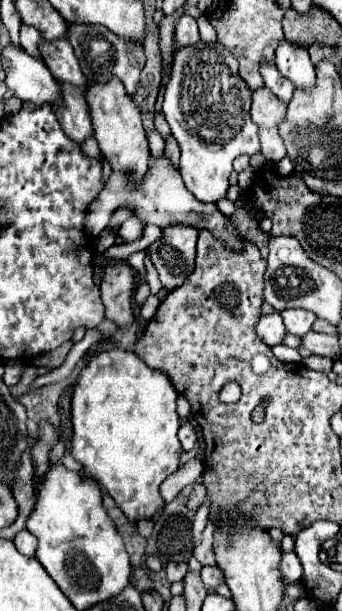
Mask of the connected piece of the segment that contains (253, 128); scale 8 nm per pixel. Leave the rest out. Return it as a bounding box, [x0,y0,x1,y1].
[164,40,260,204]

